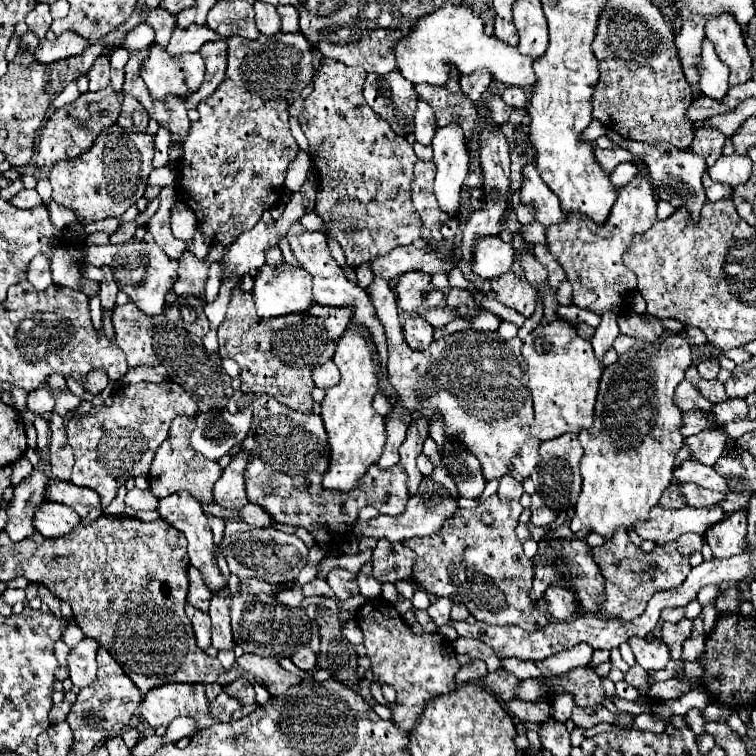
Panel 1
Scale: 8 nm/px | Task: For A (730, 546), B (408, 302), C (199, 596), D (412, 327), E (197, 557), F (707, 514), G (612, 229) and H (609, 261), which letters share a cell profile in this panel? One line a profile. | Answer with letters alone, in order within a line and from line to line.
A
B
C
D
E
F
G H

